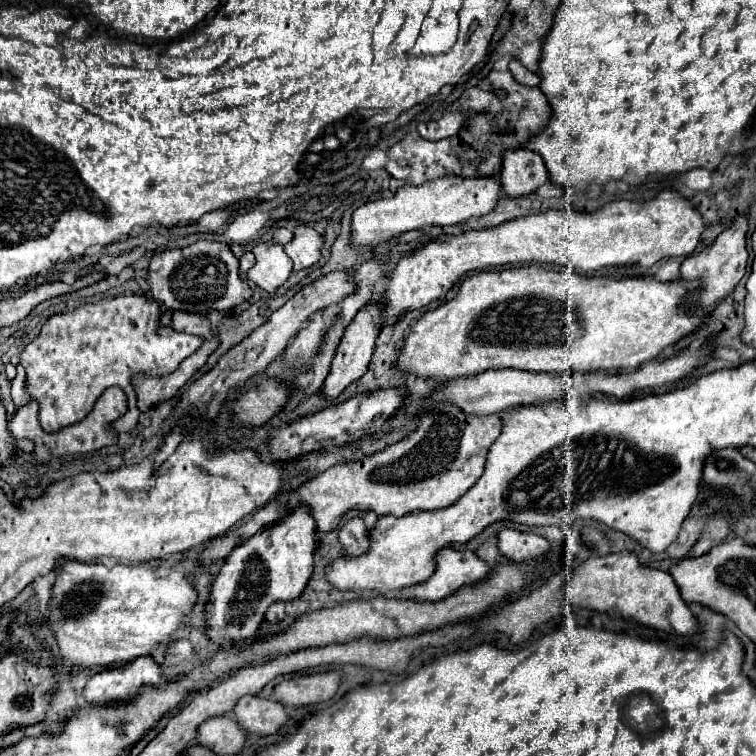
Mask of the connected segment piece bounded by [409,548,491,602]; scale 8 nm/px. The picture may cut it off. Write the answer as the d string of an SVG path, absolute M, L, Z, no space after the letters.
M445 548L437 552L437 570L433 578L411 586L411 596L417 600L437 602L455 594L463 586L475 586L489 576L491 568L471 550Z

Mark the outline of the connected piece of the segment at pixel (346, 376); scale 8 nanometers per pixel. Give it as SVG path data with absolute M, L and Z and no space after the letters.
M369 302L365 308L359 310L359 314L355 316L355 320L351 322L351 326L345 330L345 336L337 348L337 354L333 358L333 364L331 364L331 370L323 382L323 388L321 388L321 394L323 398L327 400L335 400L351 382L355 382L357 378L361 378L371 362L371 356L373 356L373 350L375 350L375 340L379 336L379 328L381 328L381 322L379 322L379 312L381 312L381 304L379 302Z

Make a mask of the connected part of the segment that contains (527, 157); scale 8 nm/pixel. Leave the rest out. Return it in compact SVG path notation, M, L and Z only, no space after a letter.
M519 148L505 152L503 174L499 176L499 182L501 182L501 192L507 198L519 198L547 184L549 174L539 154Z

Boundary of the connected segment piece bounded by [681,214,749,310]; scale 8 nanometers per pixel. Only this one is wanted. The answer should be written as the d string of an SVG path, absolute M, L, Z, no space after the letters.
M739 214L735 218L735 222L731 224L731 228L723 230L715 242L707 248L703 248L699 254L695 256L687 256L685 262L681 264L681 278L683 280L695 280L699 278L703 282L703 290L695 294L695 304L701 308L715 308L715 304L725 296L731 294L733 288L737 286L737 282L743 278L745 274L745 266L747 266L747 258L749 252L745 248L747 244L747 230L749 230L749 218L747 214Z

